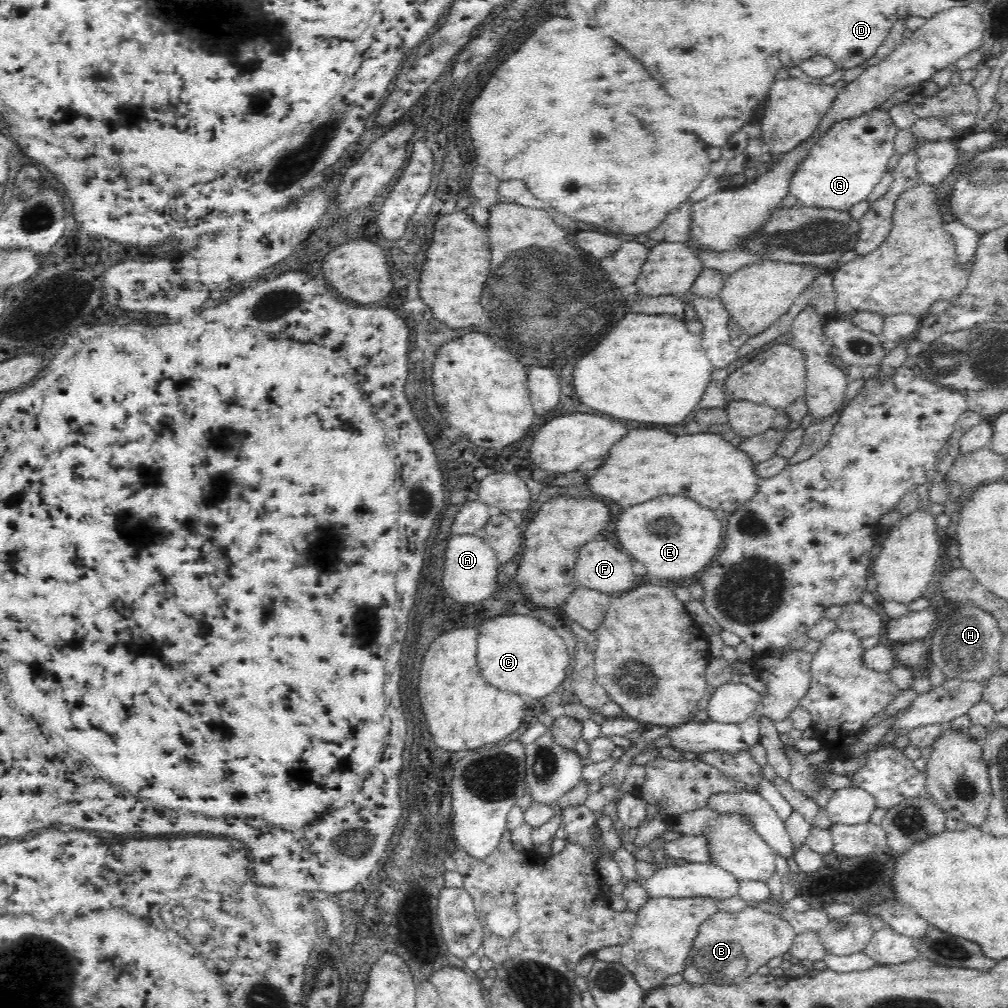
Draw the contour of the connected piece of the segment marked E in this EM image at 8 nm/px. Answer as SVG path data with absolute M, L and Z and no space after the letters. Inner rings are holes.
M663 495L630 506L616 522L616 536L622 550L648 568L650 576L666 580L693 580L694 574L705 570L724 545L725 527L707 507L684 495ZM666 530L666 532L664 532ZM688 578L688 580L686 580Z

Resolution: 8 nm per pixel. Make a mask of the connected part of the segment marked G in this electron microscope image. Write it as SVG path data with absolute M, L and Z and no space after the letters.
M879 109L836 122L800 162L789 193L797 198L799 205L850 211L858 202L866 200L880 182L890 157L896 153L894 137L898 131L890 113Z

